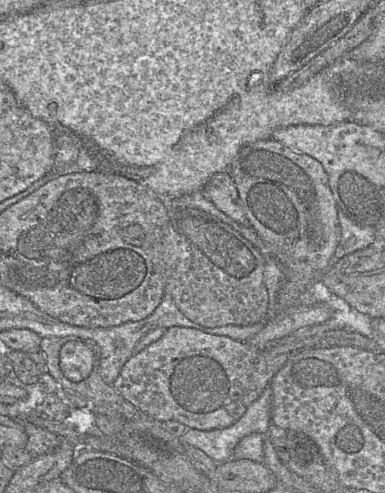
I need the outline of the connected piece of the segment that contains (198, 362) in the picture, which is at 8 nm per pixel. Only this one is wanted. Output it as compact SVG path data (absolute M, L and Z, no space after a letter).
M174 326L168 328L159 340L150 344L141 352L134 354L125 363L112 386L125 400L139 409L143 415L149 416L155 420L176 420L186 425L188 428L203 431L226 428L235 423L244 414L247 407L259 397L267 386L270 385L271 379L277 373L272 372L271 365L269 364L269 355L274 348L274 345L255 346L248 342L237 341L223 335L213 335L189 327Z

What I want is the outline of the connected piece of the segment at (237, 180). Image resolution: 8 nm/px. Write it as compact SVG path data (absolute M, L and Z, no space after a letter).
M273 138L255 141L244 145L233 159L229 170L229 175L234 181L239 199L250 227L252 227L264 244L269 249L271 256L277 261L283 271L283 282L277 294L277 311L283 311L289 307L300 304L302 295L309 291L316 281L321 281L320 276L334 261L334 253L341 237L341 228L338 220L338 208L329 186L328 177L322 164L311 156L296 152L292 148L276 141Z

